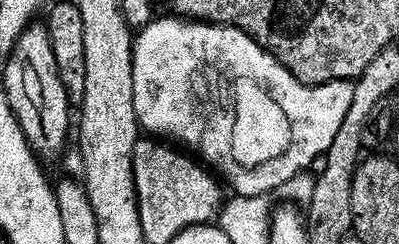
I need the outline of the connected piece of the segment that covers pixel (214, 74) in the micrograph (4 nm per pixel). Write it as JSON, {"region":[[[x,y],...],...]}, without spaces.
{"region":[[[180,16],[168,17],[154,17],[153,21],[148,22],[140,30],[136,31],[133,40],[133,99],[135,100],[137,124],[142,131],[148,132],[153,136],[164,136],[166,139],[174,138],[174,140],[169,139],[174,143],[185,141],[190,146],[188,149],[194,155],[202,154],[202,156],[197,156],[204,159],[222,179],[225,177],[234,186],[235,189],[233,190],[238,195],[247,197],[268,195],[270,193],[269,190],[277,192],[284,182],[291,180],[292,177],[299,173],[308,171],[311,162],[324,155],[327,148],[331,148],[331,140],[335,140],[335,132],[339,132],[339,124],[343,124],[343,116],[347,116],[347,107],[351,105],[352,81],[335,80],[334,82],[324,82],[318,86],[308,86],[295,76],[291,76],[291,72],[287,72],[287,68],[283,68],[283,64],[279,64],[279,60],[275,60],[275,56],[267,53],[254,38],[247,36],[239,28],[218,26],[211,22],[186,20]]]}

